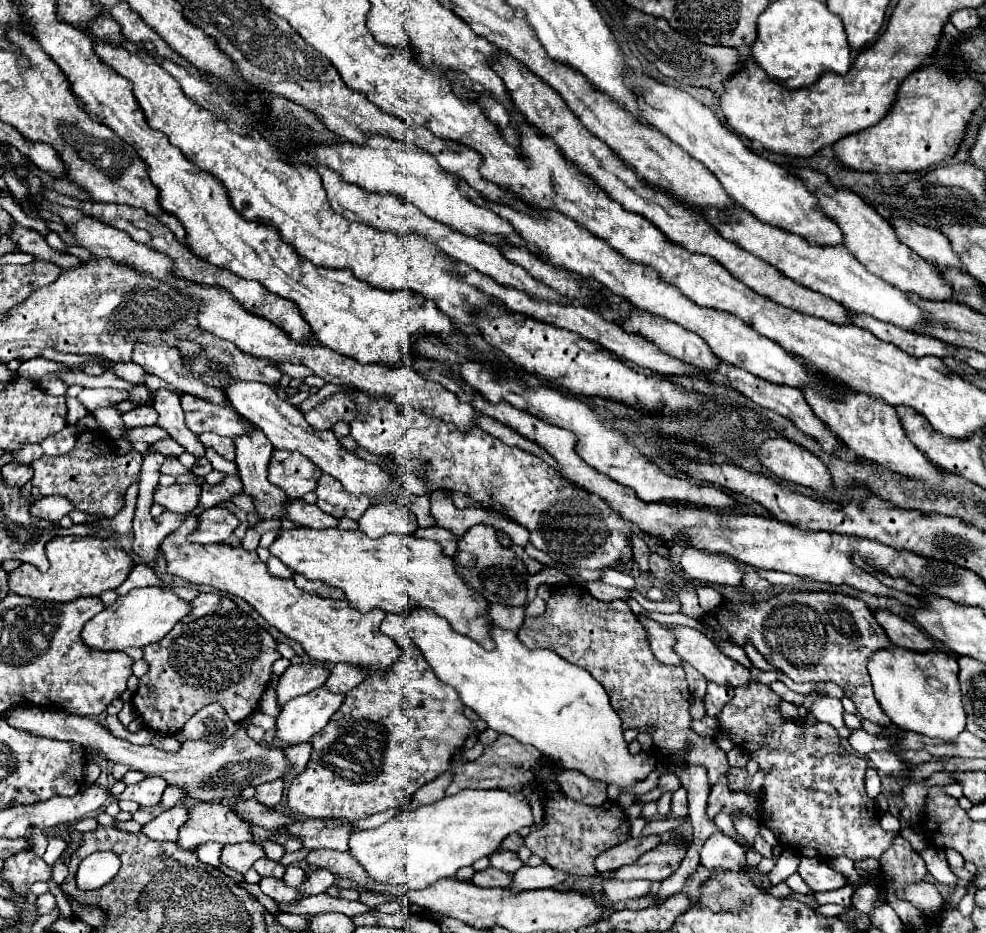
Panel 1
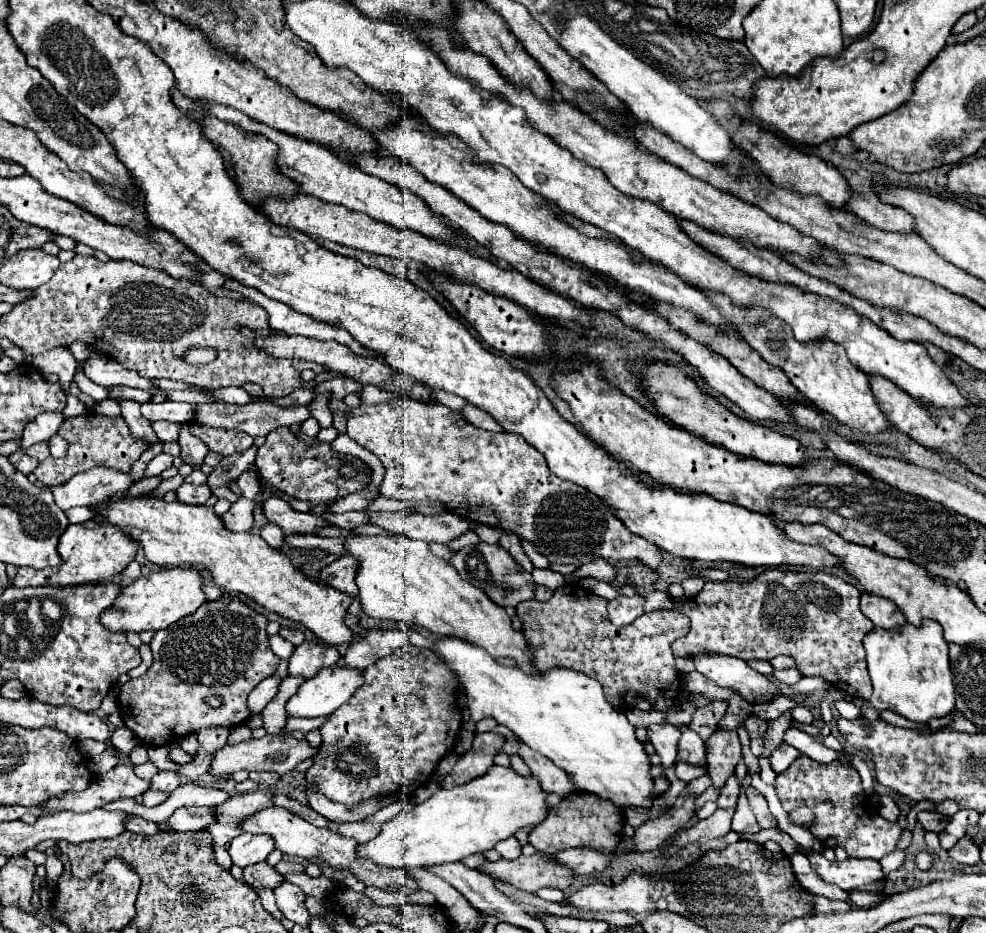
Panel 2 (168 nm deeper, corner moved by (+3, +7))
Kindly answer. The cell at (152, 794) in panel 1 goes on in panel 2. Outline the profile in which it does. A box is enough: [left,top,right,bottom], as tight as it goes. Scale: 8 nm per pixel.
[150,772,182,792]

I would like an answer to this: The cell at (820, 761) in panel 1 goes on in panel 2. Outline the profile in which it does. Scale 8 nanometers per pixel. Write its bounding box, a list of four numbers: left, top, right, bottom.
[774,756,902,860]

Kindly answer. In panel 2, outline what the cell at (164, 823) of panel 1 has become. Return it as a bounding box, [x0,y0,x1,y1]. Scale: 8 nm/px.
[168,808,214,832]

